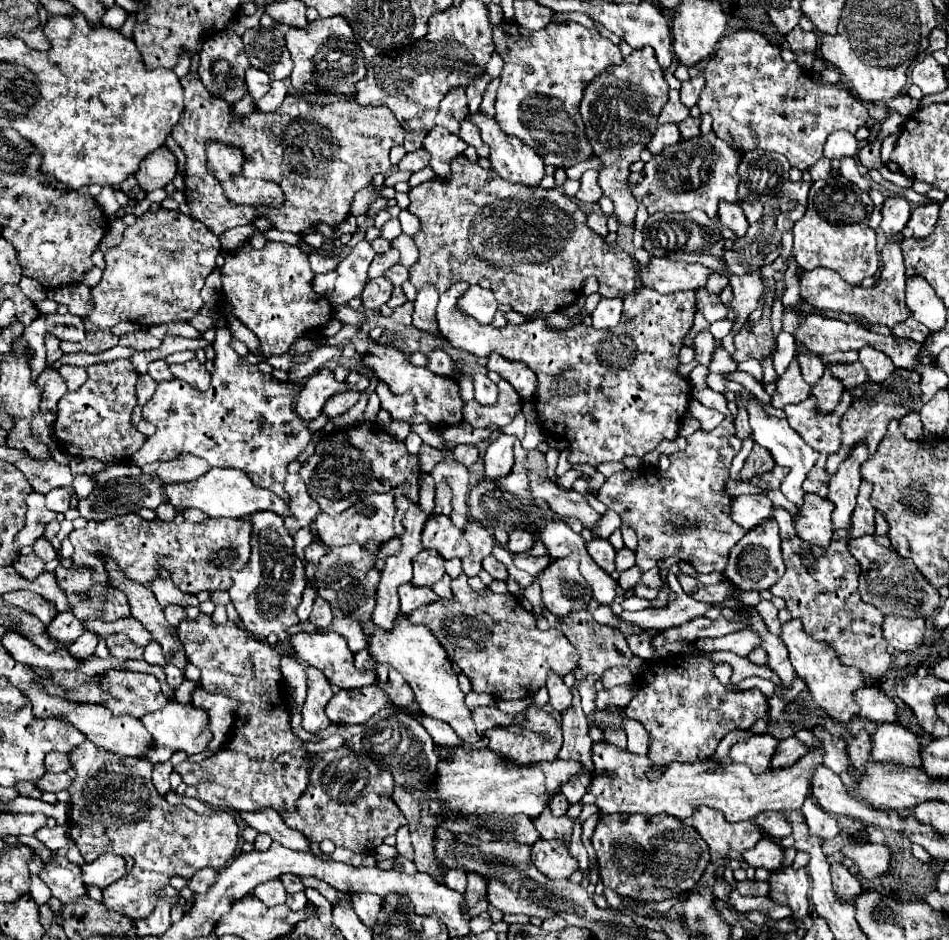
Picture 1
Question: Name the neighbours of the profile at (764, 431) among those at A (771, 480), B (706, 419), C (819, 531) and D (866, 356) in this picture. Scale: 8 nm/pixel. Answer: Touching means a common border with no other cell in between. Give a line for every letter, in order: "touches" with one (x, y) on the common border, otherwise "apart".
A: touches (786, 475)
B: apart
C: touches (803, 499)
D: apart

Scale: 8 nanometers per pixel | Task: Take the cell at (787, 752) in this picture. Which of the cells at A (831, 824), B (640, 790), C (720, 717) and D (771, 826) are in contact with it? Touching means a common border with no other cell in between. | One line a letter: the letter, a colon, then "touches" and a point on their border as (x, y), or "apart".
A: apart
B: touches (789, 765)
C: apart
D: apart

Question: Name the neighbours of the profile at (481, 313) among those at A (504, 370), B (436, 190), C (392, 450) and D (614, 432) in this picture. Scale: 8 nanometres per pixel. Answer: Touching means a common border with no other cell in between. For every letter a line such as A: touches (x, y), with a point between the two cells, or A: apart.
A: apart
B: touches (494, 295)
C: apart
D: touches (469, 315)

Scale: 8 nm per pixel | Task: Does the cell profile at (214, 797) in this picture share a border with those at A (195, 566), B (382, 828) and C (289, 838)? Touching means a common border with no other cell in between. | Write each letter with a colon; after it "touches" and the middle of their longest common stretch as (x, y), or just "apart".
A: apart
B: touches (302, 793)
C: touches (261, 809)

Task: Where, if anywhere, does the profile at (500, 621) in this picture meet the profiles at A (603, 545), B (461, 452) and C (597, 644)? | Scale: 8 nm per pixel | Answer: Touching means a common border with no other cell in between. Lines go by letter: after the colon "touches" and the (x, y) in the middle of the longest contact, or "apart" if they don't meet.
A: apart
B: apart
C: touches (567, 638)

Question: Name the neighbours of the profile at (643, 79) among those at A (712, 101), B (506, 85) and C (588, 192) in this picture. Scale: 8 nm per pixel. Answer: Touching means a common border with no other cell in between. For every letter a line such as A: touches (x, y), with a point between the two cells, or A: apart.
A: apart
B: touches (581, 100)
C: touches (598, 184)

